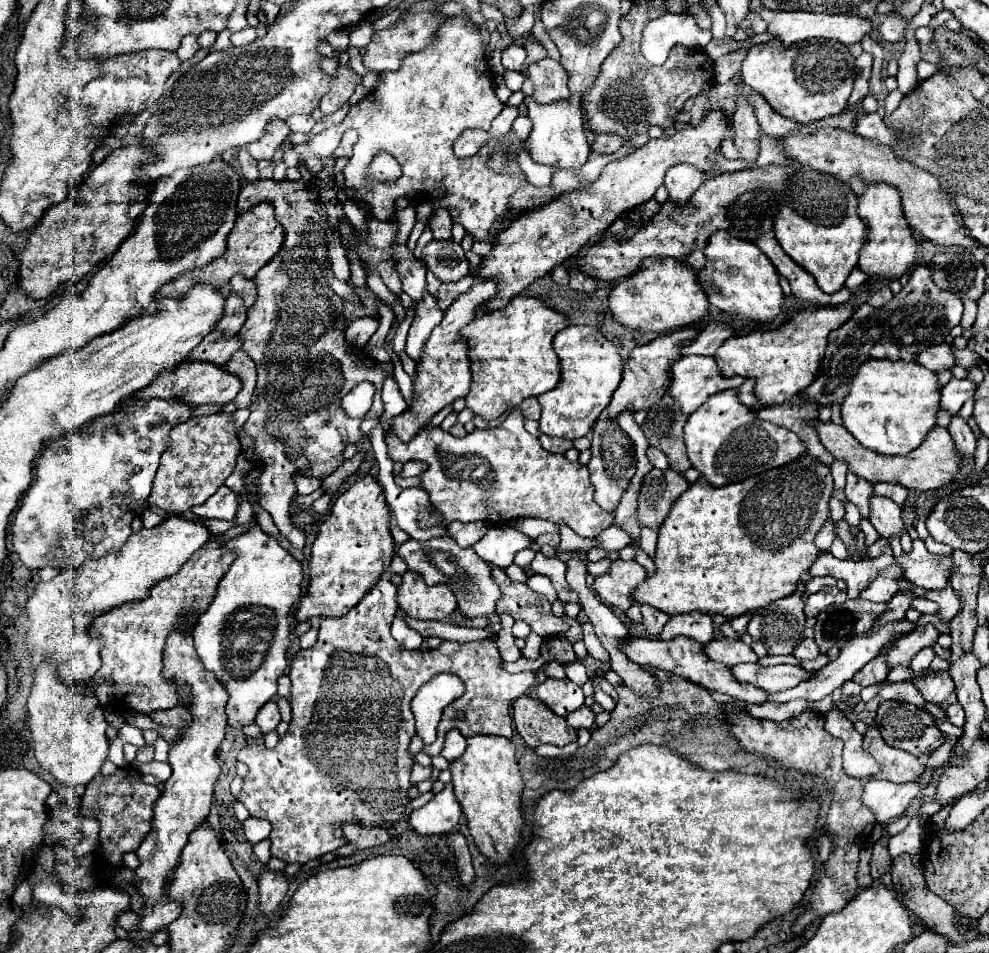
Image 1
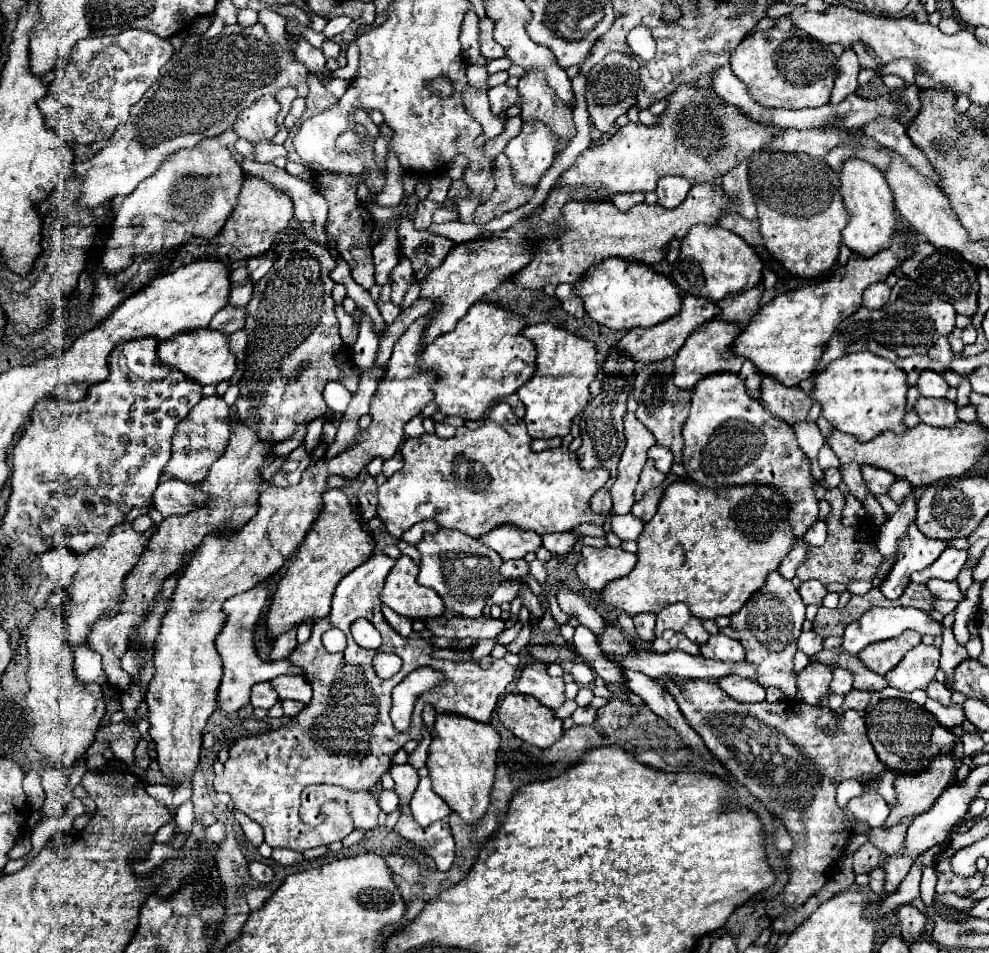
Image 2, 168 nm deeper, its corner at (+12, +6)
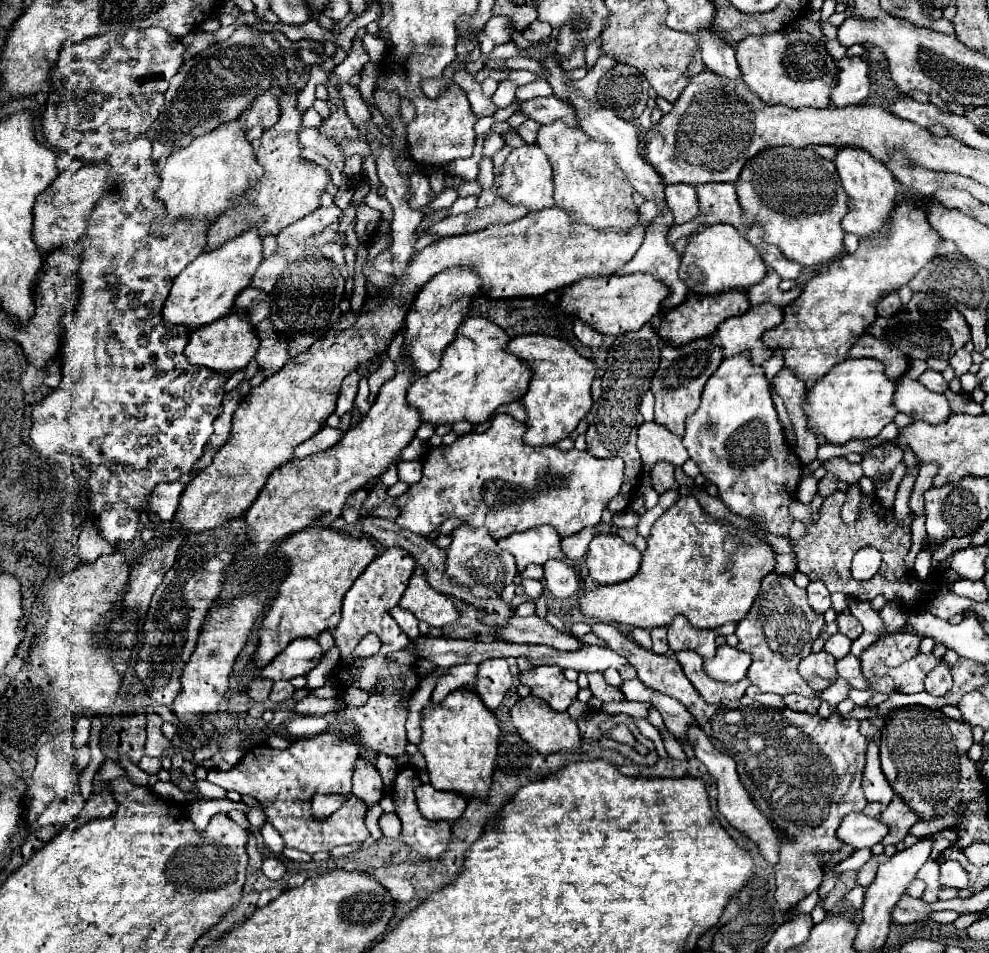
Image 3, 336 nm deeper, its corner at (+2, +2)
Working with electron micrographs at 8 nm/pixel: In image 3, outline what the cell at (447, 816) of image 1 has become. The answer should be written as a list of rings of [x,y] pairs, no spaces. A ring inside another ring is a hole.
[[[421,785],[419,791],[415,791],[415,795],[417,795],[417,805],[421,815],[429,821],[453,823],[463,815],[467,807],[467,799],[463,799],[463,795],[435,791],[431,785]]]

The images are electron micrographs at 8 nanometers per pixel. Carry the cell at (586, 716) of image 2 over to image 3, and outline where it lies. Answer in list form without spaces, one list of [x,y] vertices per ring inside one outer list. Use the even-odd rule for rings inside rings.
[[[633,717],[633,721],[639,731],[641,731],[641,734],[653,741],[659,757],[667,757],[667,751],[665,751],[665,747],[663,747],[663,741],[658,730],[645,718]]]

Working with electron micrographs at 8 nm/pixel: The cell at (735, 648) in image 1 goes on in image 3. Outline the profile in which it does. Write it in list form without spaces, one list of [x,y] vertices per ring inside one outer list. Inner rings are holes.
[[[721,645],[713,659],[705,659],[705,671],[711,679],[721,683],[737,683],[745,679],[745,673],[751,665],[751,655],[739,651],[737,647]]]

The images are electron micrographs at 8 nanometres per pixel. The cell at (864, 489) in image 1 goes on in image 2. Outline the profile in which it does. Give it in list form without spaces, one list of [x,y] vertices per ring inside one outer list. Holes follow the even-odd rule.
[[[825,469],[825,471],[823,471],[823,487],[825,487],[825,489],[839,487],[839,483],[841,483],[841,473],[839,473],[839,469]]]

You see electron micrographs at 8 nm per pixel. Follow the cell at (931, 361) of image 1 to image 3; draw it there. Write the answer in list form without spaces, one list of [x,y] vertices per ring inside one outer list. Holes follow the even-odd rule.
[[[959,349],[959,351],[949,359],[949,363],[951,363],[951,367],[955,369],[955,375],[957,375],[957,377],[969,371],[969,361],[971,361],[971,359],[969,359],[969,351],[967,351],[967,349]]]

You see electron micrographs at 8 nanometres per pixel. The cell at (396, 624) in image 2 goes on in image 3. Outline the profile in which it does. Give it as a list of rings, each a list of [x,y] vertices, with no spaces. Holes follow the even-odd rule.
[[[393,607],[391,609],[391,617],[397,621],[397,625],[405,631],[405,635],[409,635],[409,639],[419,639],[419,621],[415,619],[415,615],[413,613],[409,613],[409,611],[405,611],[405,609],[401,609],[401,607]]]

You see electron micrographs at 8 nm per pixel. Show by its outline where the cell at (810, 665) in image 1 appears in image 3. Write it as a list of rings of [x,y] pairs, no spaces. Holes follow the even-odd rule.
[[[845,655],[843,659],[837,661],[837,673],[849,681],[851,687],[855,689],[869,689],[869,681],[863,677],[861,671],[861,661],[855,655]]]

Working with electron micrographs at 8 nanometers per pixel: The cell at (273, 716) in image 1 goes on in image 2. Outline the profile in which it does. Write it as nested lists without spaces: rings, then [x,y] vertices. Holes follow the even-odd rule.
[[[269,681],[257,683],[257,685],[251,689],[251,705],[253,705],[253,707],[271,709],[277,701],[279,701],[279,697],[277,697],[277,693],[275,693],[275,689],[271,687]]]

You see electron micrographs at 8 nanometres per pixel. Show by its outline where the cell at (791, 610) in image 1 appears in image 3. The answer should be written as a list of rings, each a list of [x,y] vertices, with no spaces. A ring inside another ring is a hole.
[[[769,573],[763,579],[761,591],[747,617],[739,621],[735,629],[735,635],[739,637],[737,649],[749,651],[753,657],[753,663],[747,671],[751,683],[757,685],[763,693],[797,693],[813,699],[817,693],[799,677],[797,665],[811,653],[811,645],[819,637],[823,623],[823,615],[809,607],[805,589],[799,589],[787,575]]]

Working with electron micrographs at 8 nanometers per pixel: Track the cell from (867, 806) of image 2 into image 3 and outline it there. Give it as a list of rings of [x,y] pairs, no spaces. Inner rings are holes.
[[[853,811],[843,819],[837,831],[837,837],[855,849],[861,849],[861,847],[873,847],[875,843],[879,843],[887,835],[887,831],[889,829],[879,819],[879,815],[869,817],[863,811]]]

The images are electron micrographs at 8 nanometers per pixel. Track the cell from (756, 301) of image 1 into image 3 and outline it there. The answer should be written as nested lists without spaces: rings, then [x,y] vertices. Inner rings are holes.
[[[705,225],[699,235],[689,239],[681,257],[679,277],[685,285],[699,295],[719,295],[729,289],[749,289],[763,281],[767,267],[757,251],[735,227],[731,225]]]

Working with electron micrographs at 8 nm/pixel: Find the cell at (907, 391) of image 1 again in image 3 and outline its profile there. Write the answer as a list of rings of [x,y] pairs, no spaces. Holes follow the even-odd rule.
[[[847,359],[835,369],[831,369],[821,381],[815,383],[815,387],[807,393],[805,399],[805,411],[809,417],[809,425],[817,435],[823,435],[831,443],[847,443],[853,439],[869,439],[877,437],[879,431],[895,419],[899,413],[897,407],[893,405],[893,395],[897,389],[897,381],[885,377],[885,367],[879,359]]]

